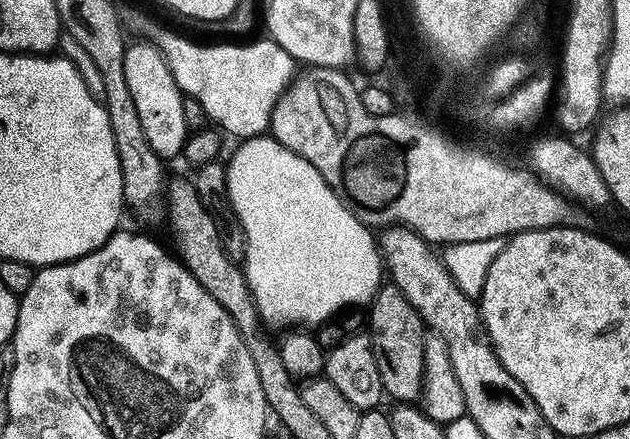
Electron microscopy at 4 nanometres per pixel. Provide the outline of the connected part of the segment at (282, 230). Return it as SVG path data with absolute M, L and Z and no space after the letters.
M269 134L254 135L251 139L241 140L237 144L234 156L231 157L230 163L225 164L226 169L226 192L230 198L230 210L234 212L234 218L238 220L238 225L243 233L246 234L246 254L244 256L244 270L248 289L254 298L254 304L258 306L258 315L261 317L263 324L267 328L282 327L281 329L294 329L301 325L306 329L314 329L317 323L322 323L325 319L333 317L337 311L342 311L345 307L358 307L369 304L374 298L378 288L384 283L384 264L382 262L382 252L379 244L376 242L376 235L371 228L362 223L349 209L346 203L336 192L320 177L320 173L304 157L292 153L284 145L280 145Z

